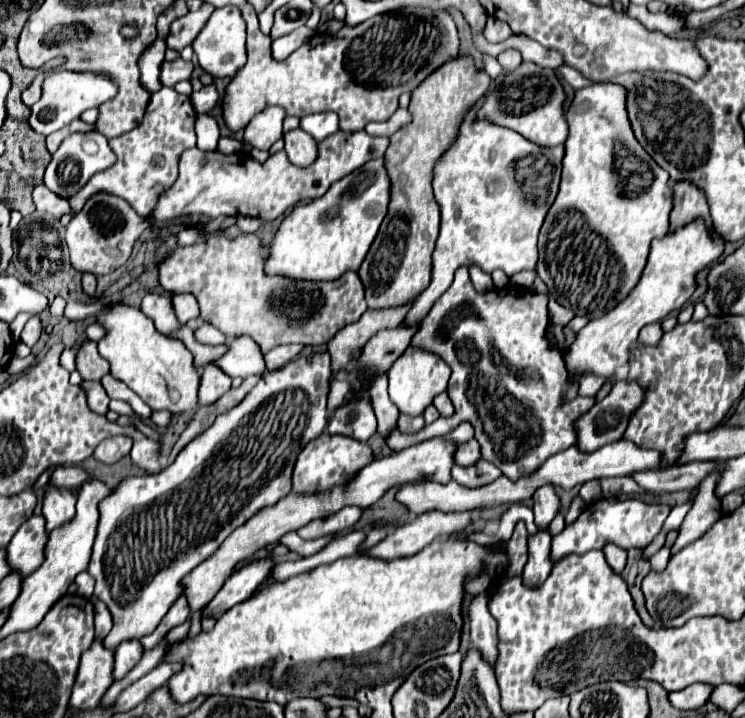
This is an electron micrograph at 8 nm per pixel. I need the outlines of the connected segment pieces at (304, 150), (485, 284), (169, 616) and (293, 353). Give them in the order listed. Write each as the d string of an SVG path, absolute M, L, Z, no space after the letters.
M301 128L283 134L285 152L295 166L309 166L317 158L317 142Z
M471 266L471 268L469 268L469 274L471 274L471 280L473 280L473 286L475 286L475 290L479 290L479 292L487 292L487 290L491 290L491 288L493 288L491 274L483 272L481 268L477 268L477 266Z
M179 596L179 598L175 600L175 604L171 604L171 610L167 610L167 614L163 616L161 624L155 628L153 636L155 636L157 640L161 640L173 626L183 624L185 620L189 620L189 614L191 614L191 608L189 608L185 596Z
M289 344L289 346L277 346L275 350L267 352L265 354L265 364L269 370L275 370L275 368L281 368L285 366L289 360L297 358L301 354L303 346L297 346L297 344Z

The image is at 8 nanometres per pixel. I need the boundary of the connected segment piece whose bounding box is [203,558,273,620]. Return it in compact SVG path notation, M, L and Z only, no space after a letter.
M263 558L263 560L253 560L245 564L241 570L233 572L229 580L223 584L223 588L203 608L203 616L205 618L211 616L217 620L235 604L247 600L253 594L253 590L269 576L271 568L273 568L271 558Z

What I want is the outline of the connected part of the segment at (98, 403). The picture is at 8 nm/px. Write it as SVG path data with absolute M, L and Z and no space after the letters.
M83 382L85 390L87 390L87 400L89 400L89 408L93 408L99 414L107 412L107 404L109 404L109 396L105 392L105 388L101 386L101 382Z

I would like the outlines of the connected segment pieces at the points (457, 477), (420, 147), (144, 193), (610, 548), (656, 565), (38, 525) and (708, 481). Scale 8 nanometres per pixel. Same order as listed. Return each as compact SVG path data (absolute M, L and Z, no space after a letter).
M479 460L477 464L469 466L469 468L463 468L463 466L453 466L453 472L451 472L453 480L467 486L467 488L479 488L479 486L485 486L489 482L493 482L495 478L501 476L501 470L487 462L487 460Z
M457 54L411 92L409 114L413 120L391 136L391 144L385 152L385 170L391 182L387 218L359 268L369 308L409 304L429 286L431 254L439 236L439 204L431 188L433 166L455 140L465 110L487 92L489 84L489 74L475 66L473 56Z
M161 88L155 94L151 94L143 122L133 130L109 140L109 146L113 148L117 162L111 168L95 174L91 182L87 182L83 190L79 190L79 194L73 194L69 198L71 210L79 212L91 194L105 190L125 198L137 210L137 214L149 216L157 196L169 186L173 186L175 178L179 176L179 156L183 154L183 150L195 146L195 116L197 114L193 110L189 96L181 96L173 88Z
M607 544L607 546L603 548L603 554L605 554L609 566L611 566L617 574L621 574L621 572L623 572L623 566L627 566L627 552L625 552L625 550L619 550L619 546L615 546L615 544Z
M661 548L657 554L653 554L651 556L651 570L653 572L663 572L665 568L667 568L667 562L669 562L669 548Z
M31 516L13 536L13 540L7 546L7 564L11 572L17 572L21 578L27 578L33 574L39 564L43 562L43 548L47 542L45 532L45 518L43 516Z
M711 474L705 478L705 482L699 484L699 492L695 496L693 508L687 512L687 516L679 528L679 538L671 546L671 556L675 556L683 546L691 544L701 534L705 534L705 530L709 526L713 526L719 520L719 516L723 514L721 502L713 496L715 482L717 482L717 478L715 478L715 474Z

